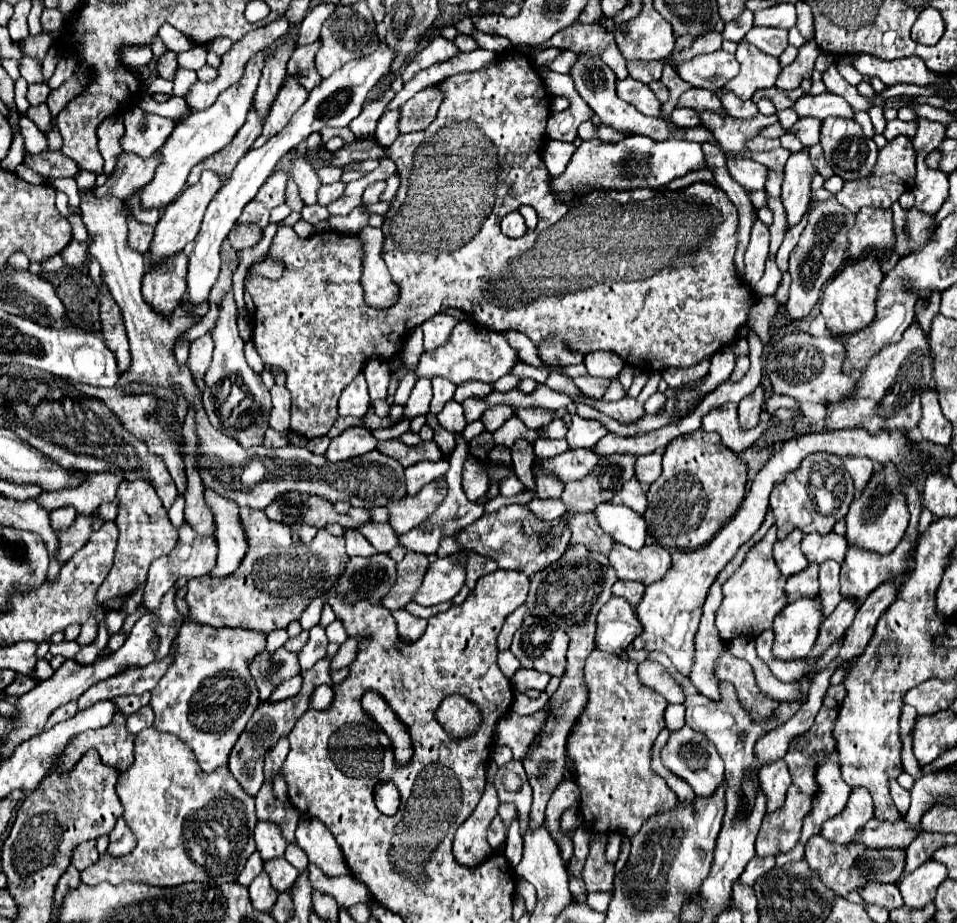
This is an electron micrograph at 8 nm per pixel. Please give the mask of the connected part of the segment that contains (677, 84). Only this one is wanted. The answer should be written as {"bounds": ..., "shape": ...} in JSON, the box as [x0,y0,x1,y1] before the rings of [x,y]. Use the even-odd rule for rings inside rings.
{"bounds":[661,64,692,116],"shape":[[[666,64],[666,66],[664,66],[662,82],[664,82],[664,86],[670,90],[670,96],[668,101],[664,103],[664,109],[661,109],[661,112],[664,116],[670,116],[673,111],[673,104],[677,104],[678,98],[680,98],[686,90],[690,90],[692,86],[690,86],[688,82],[682,82],[682,78],[678,78],[678,72],[674,70],[672,64]]]}

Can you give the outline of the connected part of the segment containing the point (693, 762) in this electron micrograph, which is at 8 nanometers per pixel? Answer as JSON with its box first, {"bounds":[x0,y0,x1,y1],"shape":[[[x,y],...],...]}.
{"bounds":[662,728,724,796],"shape":[[[682,728],[670,734],[670,740],[662,750],[662,760],[674,774],[684,778],[694,788],[696,796],[710,796],[724,782],[724,762],[718,756],[716,746],[690,728]]]}

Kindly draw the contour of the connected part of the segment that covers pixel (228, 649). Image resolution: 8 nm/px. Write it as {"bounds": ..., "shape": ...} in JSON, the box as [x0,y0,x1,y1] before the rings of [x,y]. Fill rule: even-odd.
{"bounds":[150,620,266,772],"shape":[[[186,620],[174,640],[174,650],[178,650],[174,666],[162,676],[150,698],[156,714],[154,728],[176,734],[194,752],[204,772],[226,766],[234,742],[260,702],[246,662],[260,654],[264,646],[266,636],[254,630],[216,630],[194,620]]]}

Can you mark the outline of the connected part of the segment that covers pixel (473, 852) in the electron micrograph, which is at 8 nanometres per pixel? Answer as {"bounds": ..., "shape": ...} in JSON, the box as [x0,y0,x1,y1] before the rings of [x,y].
{"bounds":[454,784,498,866],"shape":[[[494,784],[486,786],[486,792],[476,806],[476,810],[460,824],[454,836],[454,858],[462,866],[476,866],[482,864],[490,854],[492,848],[486,842],[486,828],[496,814],[498,796]]]}

